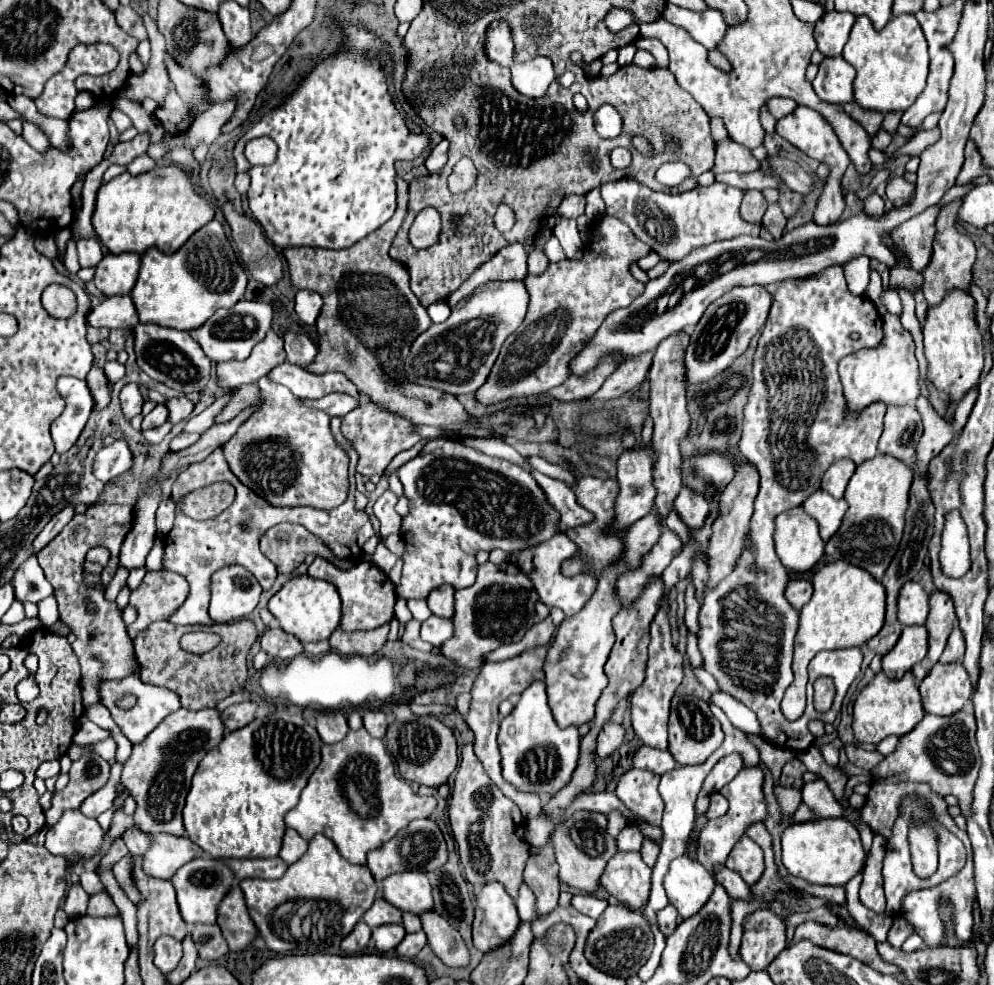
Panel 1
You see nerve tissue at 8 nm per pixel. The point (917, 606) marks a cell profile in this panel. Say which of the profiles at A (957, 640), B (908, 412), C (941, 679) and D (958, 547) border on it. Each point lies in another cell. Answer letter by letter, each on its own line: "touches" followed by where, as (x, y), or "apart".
A: apart
B: apart
C: apart
D: apart

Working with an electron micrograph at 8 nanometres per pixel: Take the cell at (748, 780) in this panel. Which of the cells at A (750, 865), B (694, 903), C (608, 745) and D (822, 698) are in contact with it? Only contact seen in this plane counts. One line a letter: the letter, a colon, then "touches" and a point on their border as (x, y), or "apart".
A: touches (732, 848)
B: touches (704, 865)
C: apart
D: apart

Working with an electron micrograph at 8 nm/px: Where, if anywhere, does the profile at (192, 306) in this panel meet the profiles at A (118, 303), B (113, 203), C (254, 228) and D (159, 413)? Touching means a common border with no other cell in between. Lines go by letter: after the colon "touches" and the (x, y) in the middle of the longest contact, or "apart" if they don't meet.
A: touches (135, 308)
B: touches (182, 244)
C: touches (238, 257)
D: apart

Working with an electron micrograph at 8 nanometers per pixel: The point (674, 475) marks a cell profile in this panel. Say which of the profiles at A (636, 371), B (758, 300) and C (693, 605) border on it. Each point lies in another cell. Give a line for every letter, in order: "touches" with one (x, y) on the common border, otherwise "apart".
A: touches (651, 364)
B: touches (683, 358)
C: apart

